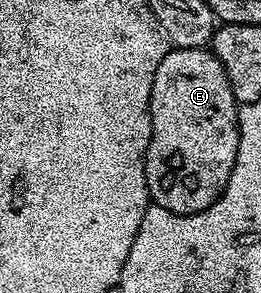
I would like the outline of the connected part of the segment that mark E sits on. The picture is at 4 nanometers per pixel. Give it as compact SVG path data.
M173 49L151 83L149 114L153 138L145 152L145 178L152 204L172 213L198 213L215 203L227 187L229 170L237 163L237 111L239 103L229 92L223 63L213 52L200 49Z

